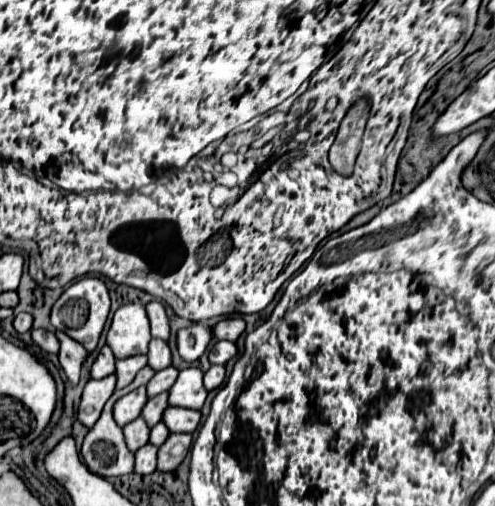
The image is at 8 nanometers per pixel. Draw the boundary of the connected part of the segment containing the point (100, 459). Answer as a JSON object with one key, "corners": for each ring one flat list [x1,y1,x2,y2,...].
{"corners":[[146,366,146,368,142,368,142,370,138,372,138,376,134,378,132,384,128,384,128,386,122,388,122,390,116,390,116,392,112,394,110,402,104,406,102,416,100,416,100,420,96,422,96,426,92,426,90,432,86,434,84,444,82,444,82,460,88,464,88,468,90,468,94,474,102,474,104,478,112,478,112,476,124,476,124,474,132,474,132,472,134,472,134,470,132,470,132,466,134,466,134,452,128,450,128,446,126,446,126,442,124,442,124,432,122,432,122,428,116,424,116,420,112,418,112,406,118,402,120,396,136,390,136,388,142,386,142,384,148,384,148,380,150,380,154,374,156,374,156,370,152,370,150,366]]}

